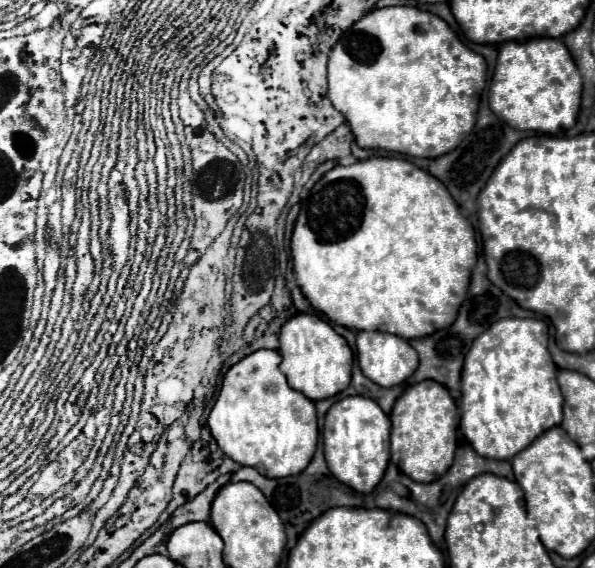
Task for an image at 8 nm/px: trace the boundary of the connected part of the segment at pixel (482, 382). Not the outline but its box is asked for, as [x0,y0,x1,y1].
[460,318,564,460]

